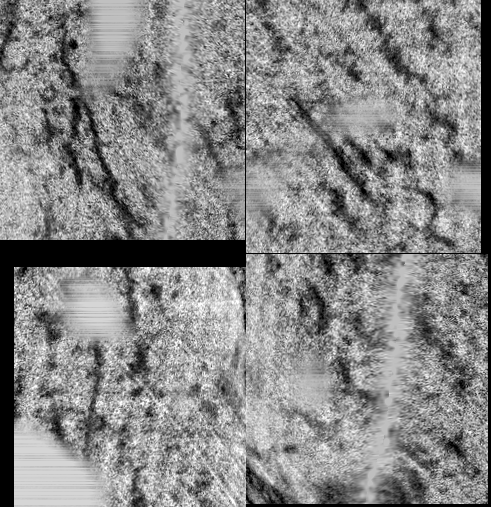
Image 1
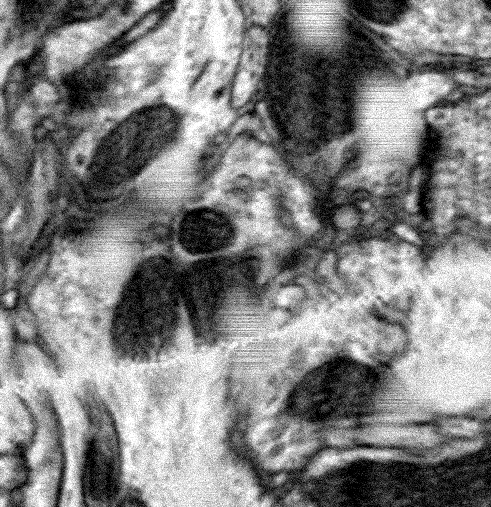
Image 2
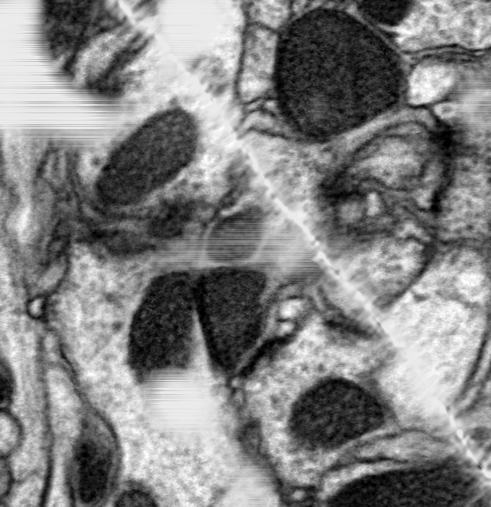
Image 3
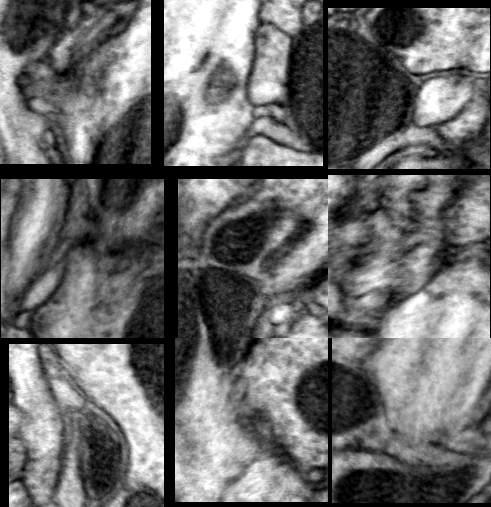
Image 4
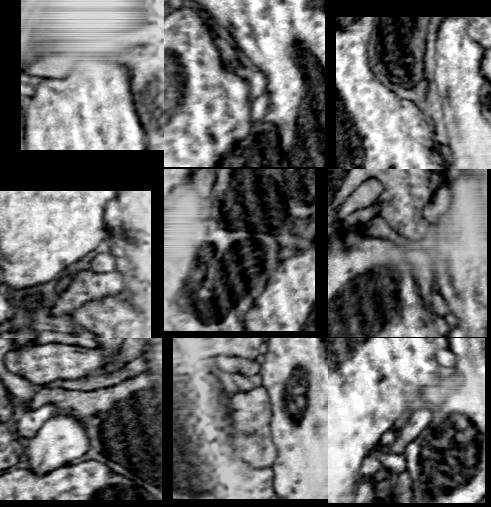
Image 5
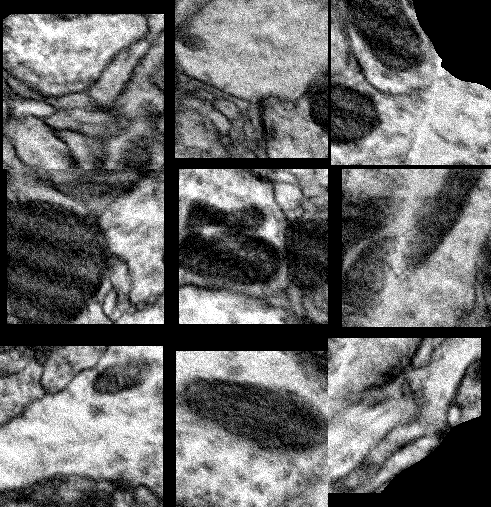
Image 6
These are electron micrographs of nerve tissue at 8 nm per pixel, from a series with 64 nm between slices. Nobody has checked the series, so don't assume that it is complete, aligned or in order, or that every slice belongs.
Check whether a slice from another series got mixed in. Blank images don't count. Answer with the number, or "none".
1

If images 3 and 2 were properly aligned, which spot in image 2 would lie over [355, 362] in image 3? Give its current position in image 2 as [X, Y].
[367, 342]

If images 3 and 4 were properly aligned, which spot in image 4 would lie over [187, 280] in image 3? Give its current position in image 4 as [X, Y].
[191, 278]

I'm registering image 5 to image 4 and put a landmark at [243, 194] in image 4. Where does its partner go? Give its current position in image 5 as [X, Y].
[251, 311]

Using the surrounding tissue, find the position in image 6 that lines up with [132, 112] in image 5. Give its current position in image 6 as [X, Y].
[313, 71]

